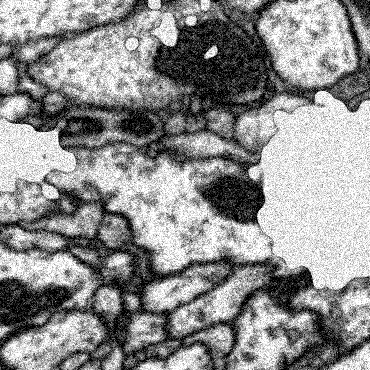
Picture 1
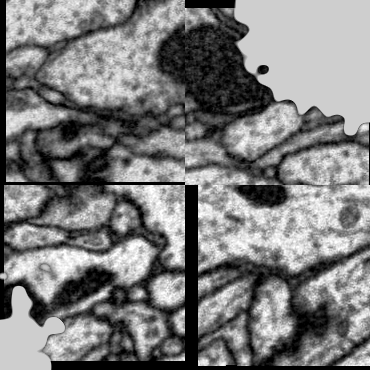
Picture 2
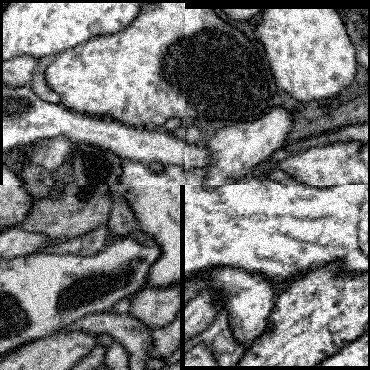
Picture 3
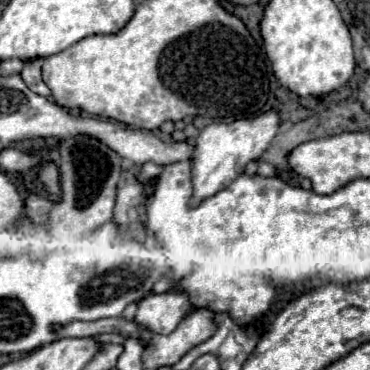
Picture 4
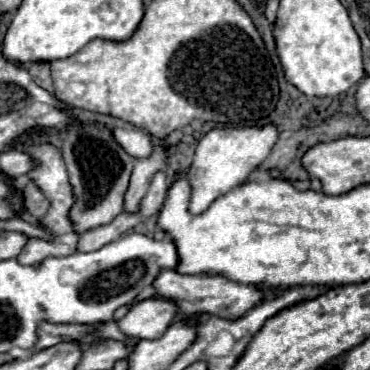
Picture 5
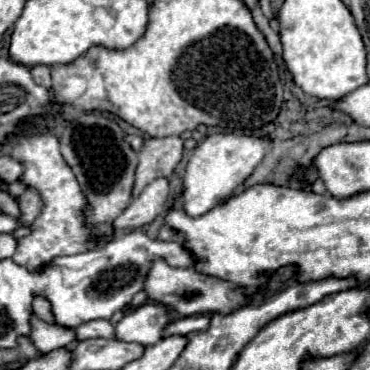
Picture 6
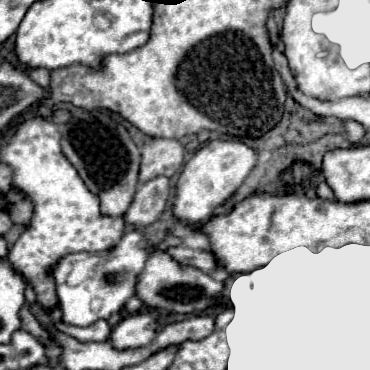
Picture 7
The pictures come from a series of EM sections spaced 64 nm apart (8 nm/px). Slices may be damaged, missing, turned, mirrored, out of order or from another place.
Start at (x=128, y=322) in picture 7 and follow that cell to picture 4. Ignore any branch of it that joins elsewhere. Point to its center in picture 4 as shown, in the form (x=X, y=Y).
(x=161, y=314)

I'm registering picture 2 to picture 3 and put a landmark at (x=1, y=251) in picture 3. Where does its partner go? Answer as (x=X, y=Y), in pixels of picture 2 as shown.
(x=10, y=243)

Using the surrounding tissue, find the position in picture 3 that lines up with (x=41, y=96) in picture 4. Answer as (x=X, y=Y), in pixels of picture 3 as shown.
(x=49, y=99)

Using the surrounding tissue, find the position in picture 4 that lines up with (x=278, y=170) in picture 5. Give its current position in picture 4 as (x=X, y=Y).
(x=272, y=170)

